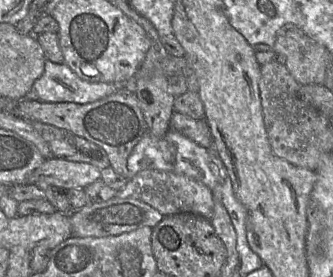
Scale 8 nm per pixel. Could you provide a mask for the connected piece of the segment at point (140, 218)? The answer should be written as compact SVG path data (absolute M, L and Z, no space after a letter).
M113 197L107 201L89 203L79 210L70 213L72 236L74 237L107 237L131 232L144 226L154 228L164 216L150 205L132 198Z

